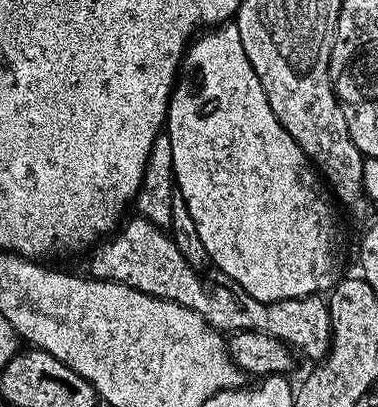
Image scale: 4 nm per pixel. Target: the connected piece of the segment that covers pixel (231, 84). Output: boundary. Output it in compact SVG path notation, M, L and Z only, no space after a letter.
M226 21L198 34L185 48L169 98L167 133L171 137L176 194L183 197L195 229L199 229L208 262L214 263L224 278L268 303L302 299L332 288L339 275L334 200L303 149L271 113L267 93L263 93L259 77L255 77L255 69L243 53L236 22Z

